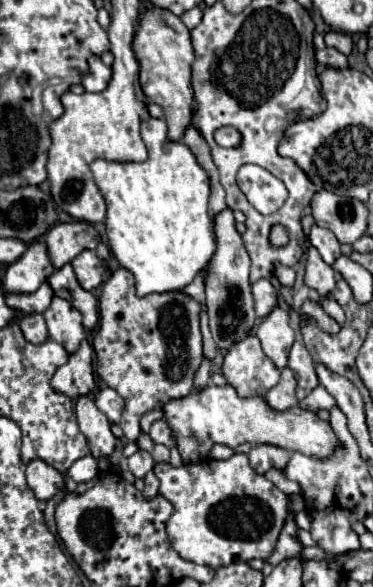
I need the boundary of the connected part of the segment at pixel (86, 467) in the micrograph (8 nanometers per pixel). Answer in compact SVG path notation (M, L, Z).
M86 454L84 458L76 460L70 470L68 470L68 476L74 480L74 482L88 482L92 480L94 476L98 474L98 466L96 466L96 460L92 454Z

